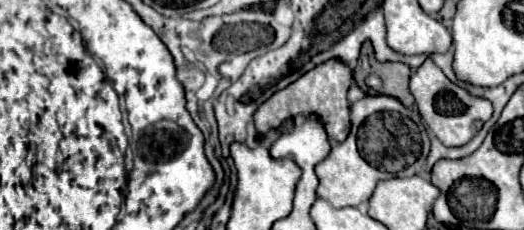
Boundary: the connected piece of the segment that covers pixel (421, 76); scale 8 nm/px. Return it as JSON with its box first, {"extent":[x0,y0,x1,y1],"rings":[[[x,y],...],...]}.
{"extent":[411,59,493,147],"rings":[[[427,59],[413,75],[411,75],[411,93],[415,97],[415,103],[419,107],[419,113],[427,127],[433,131],[433,135],[445,145],[445,147],[461,147],[473,139],[473,135],[483,127],[483,123],[493,115],[493,107],[487,99],[473,97],[455,83],[451,83],[445,73]]]}

